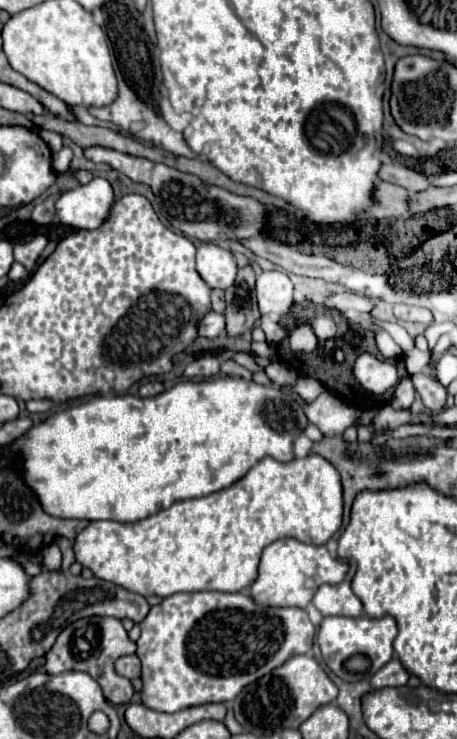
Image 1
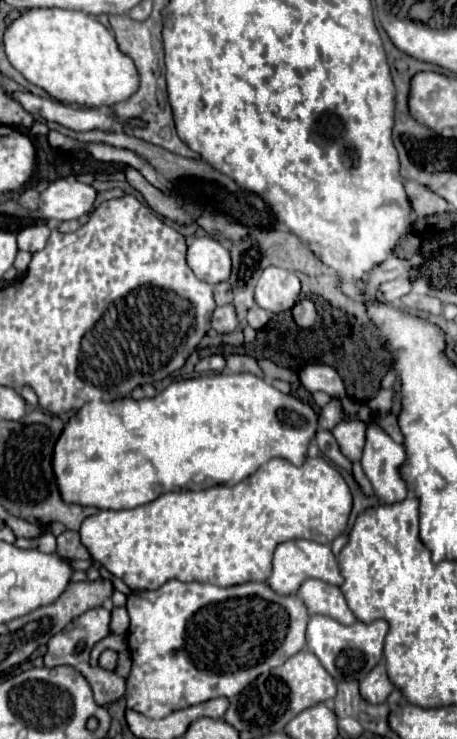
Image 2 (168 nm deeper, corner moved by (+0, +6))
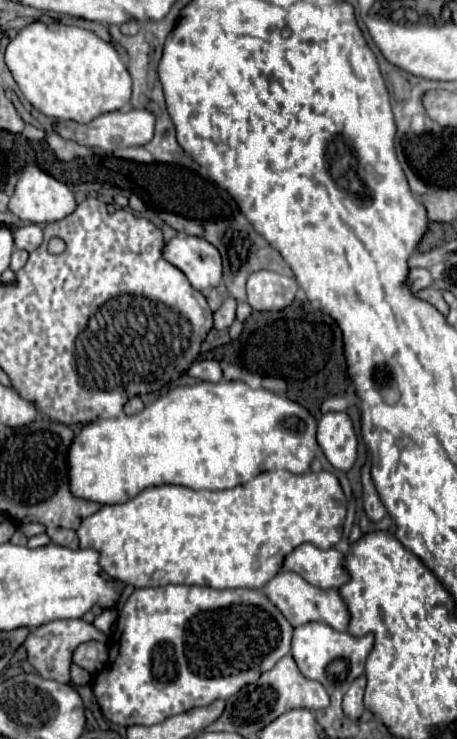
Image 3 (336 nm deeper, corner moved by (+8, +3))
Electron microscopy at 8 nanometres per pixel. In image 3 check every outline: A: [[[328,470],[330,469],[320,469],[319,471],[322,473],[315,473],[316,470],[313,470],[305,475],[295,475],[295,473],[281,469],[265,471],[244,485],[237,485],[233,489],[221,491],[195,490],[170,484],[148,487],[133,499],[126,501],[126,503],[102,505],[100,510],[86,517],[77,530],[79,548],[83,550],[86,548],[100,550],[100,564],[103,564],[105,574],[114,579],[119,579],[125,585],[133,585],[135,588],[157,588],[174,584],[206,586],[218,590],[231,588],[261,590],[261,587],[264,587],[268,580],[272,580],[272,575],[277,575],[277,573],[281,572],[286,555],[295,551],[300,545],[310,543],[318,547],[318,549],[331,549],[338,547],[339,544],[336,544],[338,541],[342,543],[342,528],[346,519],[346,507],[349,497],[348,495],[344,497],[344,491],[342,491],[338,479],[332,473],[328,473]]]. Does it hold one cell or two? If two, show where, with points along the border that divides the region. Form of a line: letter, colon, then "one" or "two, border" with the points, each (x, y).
A: one

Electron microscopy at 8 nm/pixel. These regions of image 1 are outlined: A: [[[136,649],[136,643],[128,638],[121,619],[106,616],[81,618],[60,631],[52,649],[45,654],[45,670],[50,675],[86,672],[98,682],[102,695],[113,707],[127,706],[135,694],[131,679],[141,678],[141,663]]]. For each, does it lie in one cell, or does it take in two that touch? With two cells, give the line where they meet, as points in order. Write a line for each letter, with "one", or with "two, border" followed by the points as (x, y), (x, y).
A: two, border (135, 654), (122, 655), (113, 664), (113, 669), (119, 675), (130, 679)

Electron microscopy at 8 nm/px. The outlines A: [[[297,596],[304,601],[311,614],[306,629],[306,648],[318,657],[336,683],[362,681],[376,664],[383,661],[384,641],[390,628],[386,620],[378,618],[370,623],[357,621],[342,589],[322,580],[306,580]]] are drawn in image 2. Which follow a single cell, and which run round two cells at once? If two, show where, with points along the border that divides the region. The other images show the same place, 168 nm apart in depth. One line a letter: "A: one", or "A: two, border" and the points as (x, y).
A: two, border (311, 615), (317, 613), (329, 615), (346, 624), (357, 621)

